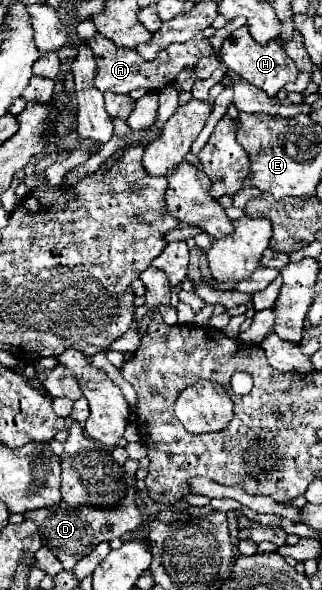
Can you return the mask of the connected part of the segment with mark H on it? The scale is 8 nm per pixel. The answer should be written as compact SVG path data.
M241 26L237 28L221 46L221 60L227 64L229 70L237 72L241 78L249 80L253 86L265 90L271 98L277 96L277 92L287 84L287 82L293 82L297 80L297 66L295 62L285 54L281 42L275 38L273 42L267 42L267 44L259 44L251 38L247 26Z

